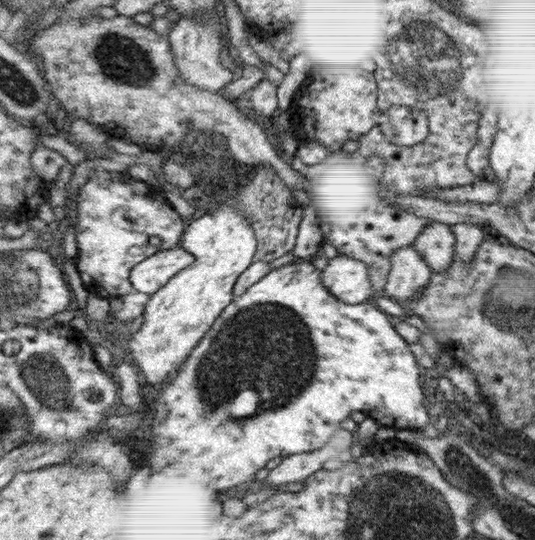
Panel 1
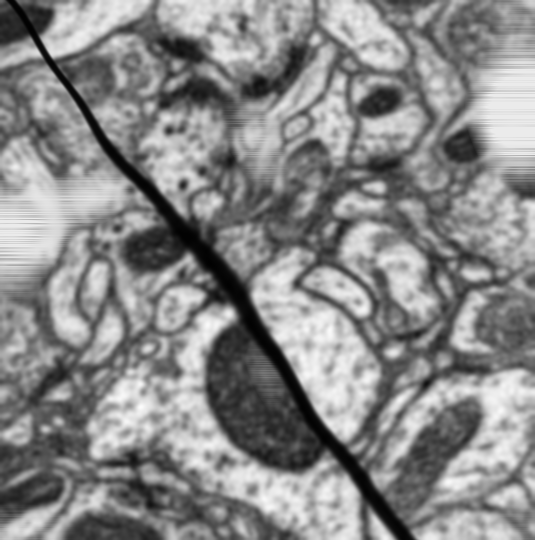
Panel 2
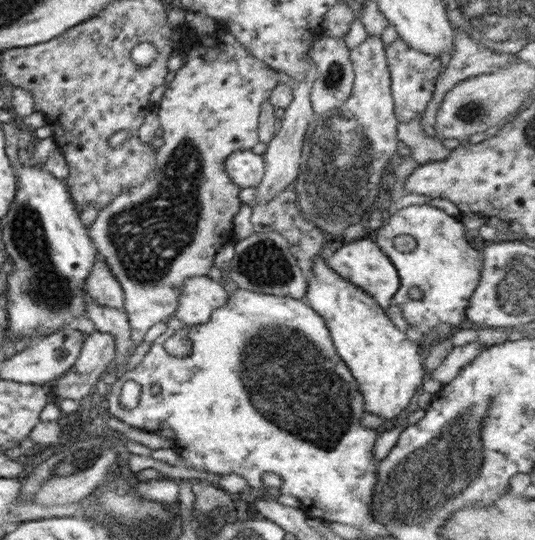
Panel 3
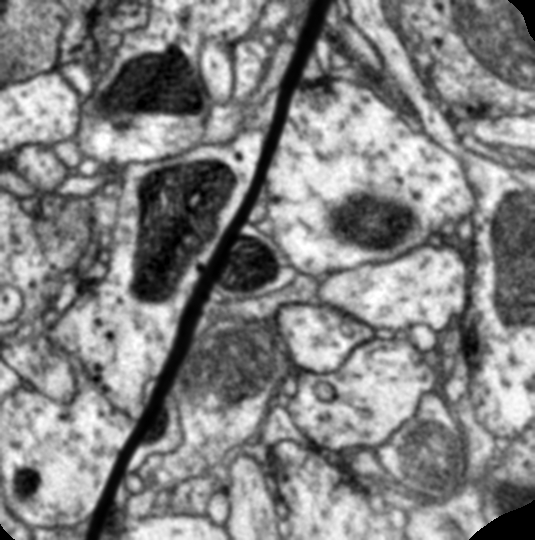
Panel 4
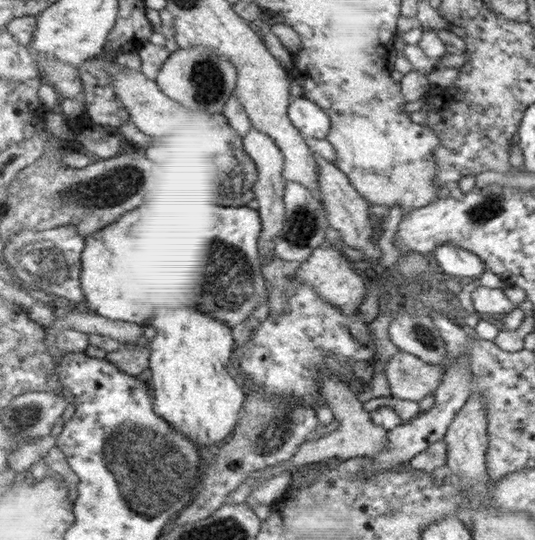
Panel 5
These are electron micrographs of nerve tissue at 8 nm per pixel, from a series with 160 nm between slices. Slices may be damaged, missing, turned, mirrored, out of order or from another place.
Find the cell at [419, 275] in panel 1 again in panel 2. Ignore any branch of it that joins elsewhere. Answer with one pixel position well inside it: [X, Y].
[110, 337]

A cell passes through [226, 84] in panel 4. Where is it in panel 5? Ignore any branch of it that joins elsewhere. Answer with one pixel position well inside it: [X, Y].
[457, 263]

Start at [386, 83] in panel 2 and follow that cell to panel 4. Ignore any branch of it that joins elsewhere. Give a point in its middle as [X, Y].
[191, 497]

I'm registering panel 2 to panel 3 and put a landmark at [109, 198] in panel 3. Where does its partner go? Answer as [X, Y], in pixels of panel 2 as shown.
[114, 206]

